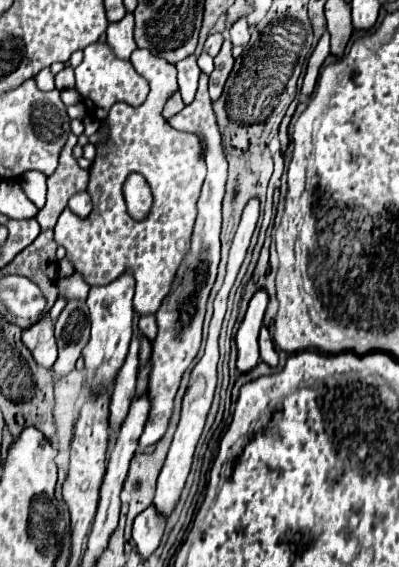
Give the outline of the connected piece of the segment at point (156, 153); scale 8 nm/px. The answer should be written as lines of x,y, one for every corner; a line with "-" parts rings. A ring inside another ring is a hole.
136,49
130,57
134,69
150,83
148,99
140,107
130,107
126,103
112,105
106,121
106,139
96,143
96,157
90,167
90,181
88,181
88,195
92,197
92,211
88,217
78,217
74,211
66,207
62,215
58,217
58,223
54,227
54,241
66,249
66,257
74,265
76,273
80,273
88,285
106,285
114,277
120,277
124,273
132,273
136,279
136,297
134,297
134,309
138,315
152,315
158,311
162,299
168,295
170,285
174,281
176,269
180,261
184,259
188,247
190,247
190,235
192,225
196,219
196,199
200,195
200,187
206,177
206,163
202,157
202,145
200,139
194,133
176,131
168,119
164,119
162,111
166,101
178,91
178,69
172,63
166,63
166,59
158,59
148,49
-
130,171
138,171
146,177
150,183
154,205
150,209
150,215
144,221
134,221
128,211
122,197
122,181

